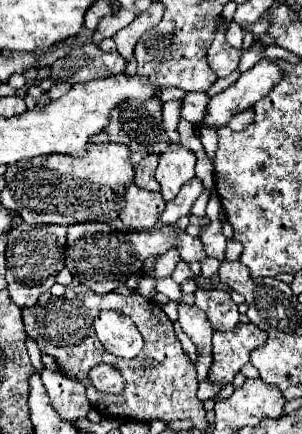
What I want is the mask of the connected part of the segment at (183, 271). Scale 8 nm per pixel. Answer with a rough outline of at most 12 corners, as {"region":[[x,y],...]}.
{"region":[[184,261],[174,271],[174,281],[182,283],[186,279],[196,279]]}

